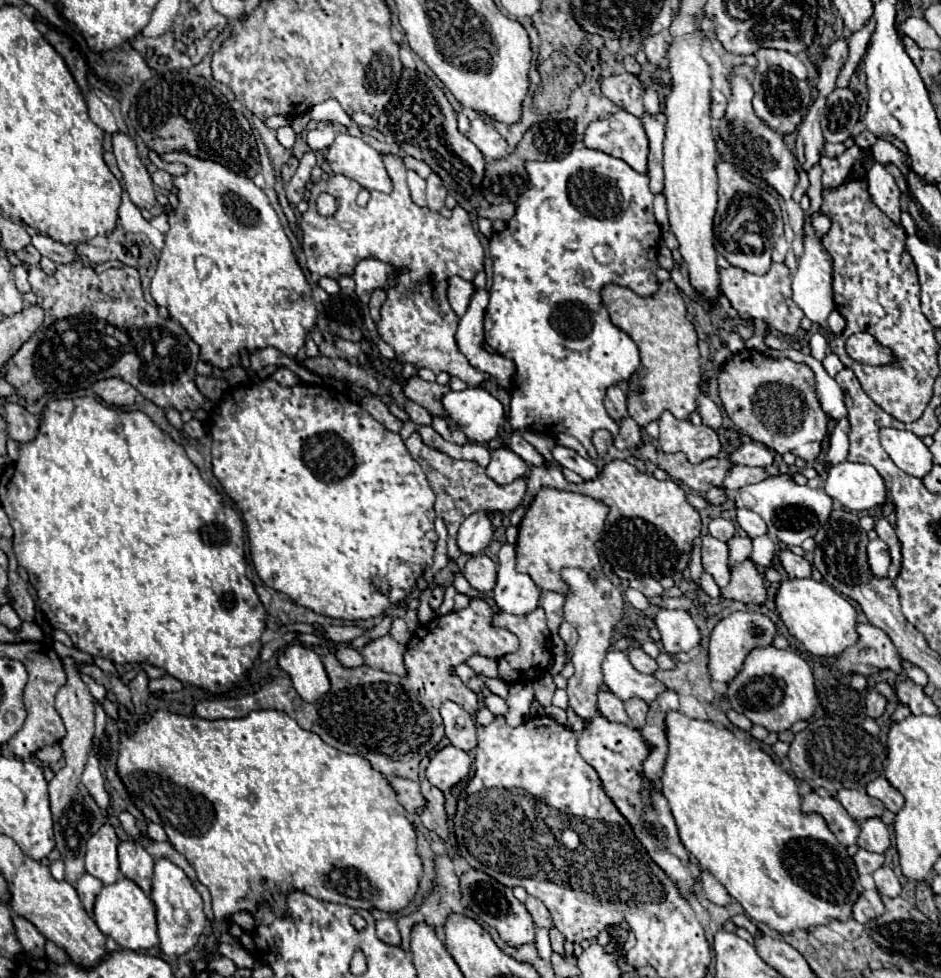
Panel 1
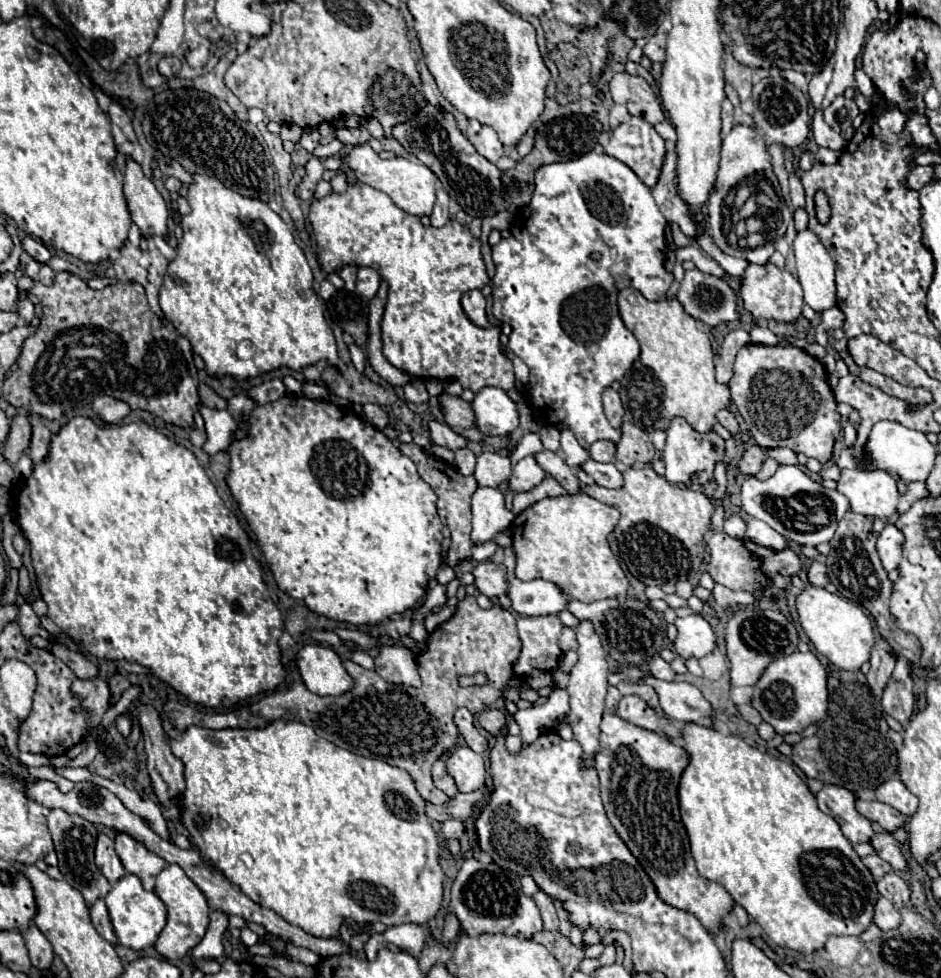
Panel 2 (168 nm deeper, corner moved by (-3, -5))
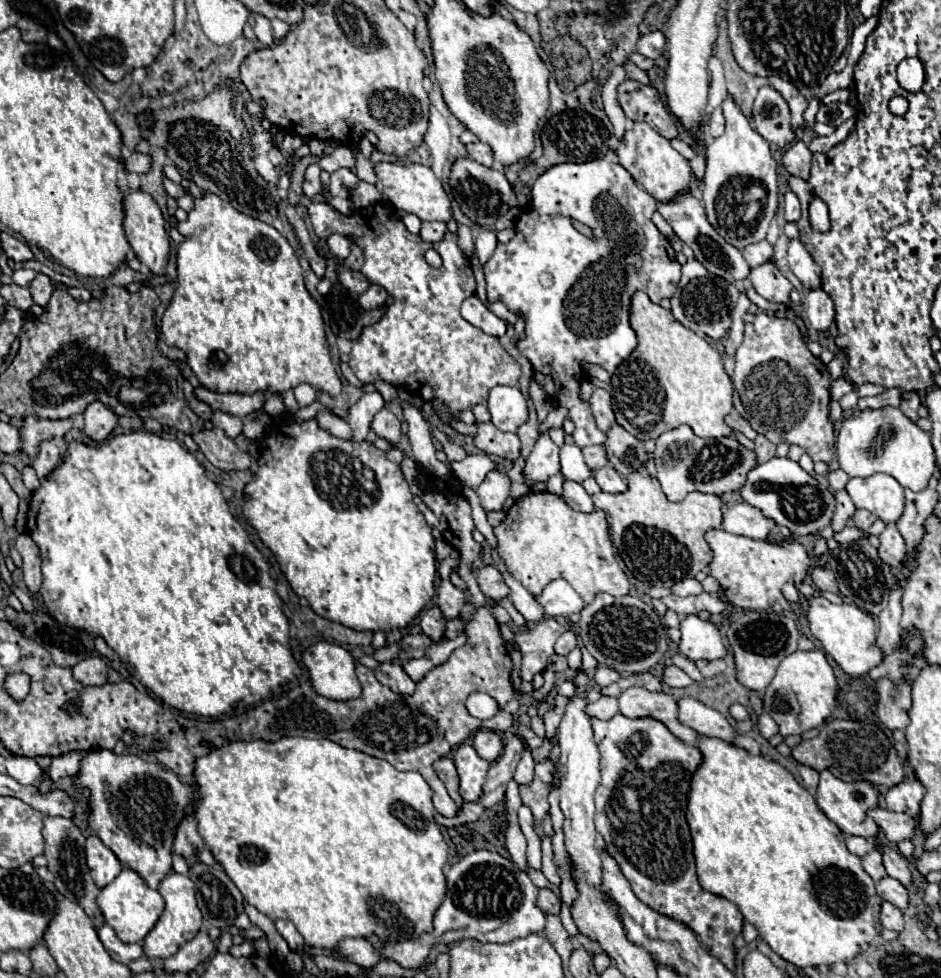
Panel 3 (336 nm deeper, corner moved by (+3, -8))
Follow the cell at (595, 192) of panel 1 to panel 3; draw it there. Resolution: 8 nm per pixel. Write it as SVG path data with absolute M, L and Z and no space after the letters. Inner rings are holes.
M604 158L582 164L556 164L534 182L530 210L526 222L516 228L516 236L508 244L498 244L492 258L484 264L488 302L502 302L516 316L526 318L526 338L518 340L516 346L534 368L532 382L536 382L554 404L568 410L566 418L576 426L572 440L580 448L606 442L606 434L598 430L588 400L580 396L586 378L582 362L598 364L612 374L636 348L636 334L628 324L632 294L642 290L652 302L660 302L674 294L680 280L676 254L650 220L654 212L656 200L648 196L620 164L610 164ZM572 220L590 226L596 238L590 240L582 236L572 226Z

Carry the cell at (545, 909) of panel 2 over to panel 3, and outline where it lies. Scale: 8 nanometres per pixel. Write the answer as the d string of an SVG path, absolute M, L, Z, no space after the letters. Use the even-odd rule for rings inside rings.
M540 890L536 906L546 914L560 914L560 898L552 890Z

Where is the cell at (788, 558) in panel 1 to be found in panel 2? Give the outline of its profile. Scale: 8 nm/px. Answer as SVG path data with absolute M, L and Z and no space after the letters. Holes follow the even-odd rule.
M814 561L814 563L810 565L810 569L808 569L808 581L810 581L812 585L816 585L816 587L826 587L826 585L830 583L828 573L826 573L826 565Z

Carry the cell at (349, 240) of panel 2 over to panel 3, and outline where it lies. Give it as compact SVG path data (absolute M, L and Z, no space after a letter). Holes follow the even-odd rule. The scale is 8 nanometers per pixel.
M326 202L308 206L316 236L326 240L336 232L346 236L352 246L362 248L362 274L392 296L392 304L386 308L384 316L364 328L362 336L352 346L348 364L356 378L360 382L384 380L394 386L404 386L404 390L422 400L442 398L454 416L478 402L486 402L494 386L516 386L520 368L514 358L500 346L496 336L484 334L460 314L460 304L466 296L476 292L476 282L470 260L458 246L458 236L446 232L440 242L428 244L420 236L410 234L388 204L376 202L368 210L372 212L370 216L344 216ZM428 248L436 248L442 256L440 268L426 264L424 252Z

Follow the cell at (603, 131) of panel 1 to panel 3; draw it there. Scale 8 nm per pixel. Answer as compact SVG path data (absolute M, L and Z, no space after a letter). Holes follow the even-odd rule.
M636 122L632 128L626 130L622 142L616 148L618 162L630 172L630 176L636 180L636 184L644 186L644 190L656 198L656 200L670 200L678 192L684 192L690 188L692 182L692 170L690 164L684 156L680 156L666 138L658 136L658 132L646 124L646 122Z

